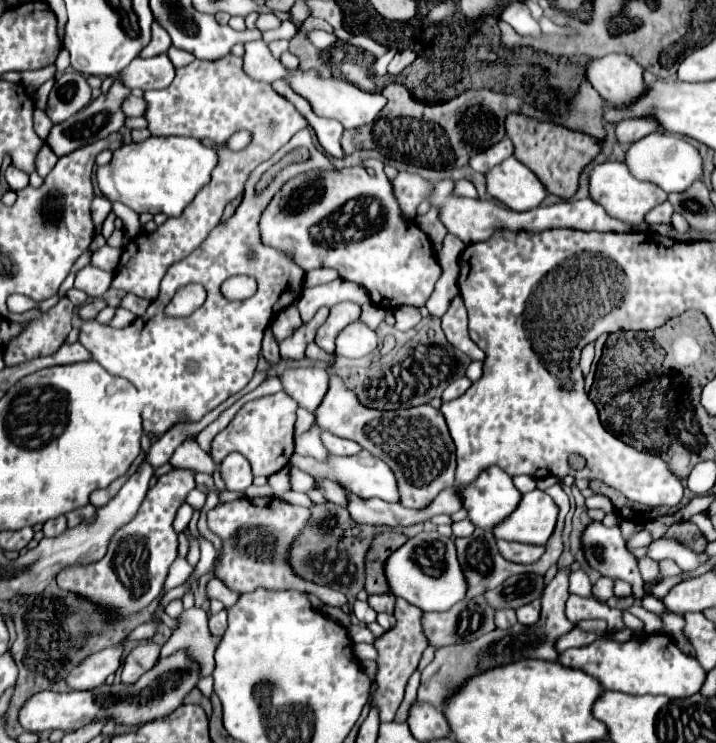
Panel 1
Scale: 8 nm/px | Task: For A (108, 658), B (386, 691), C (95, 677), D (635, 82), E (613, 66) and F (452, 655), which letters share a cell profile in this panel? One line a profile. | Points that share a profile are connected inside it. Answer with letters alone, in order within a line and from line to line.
A C
B
D E
F

